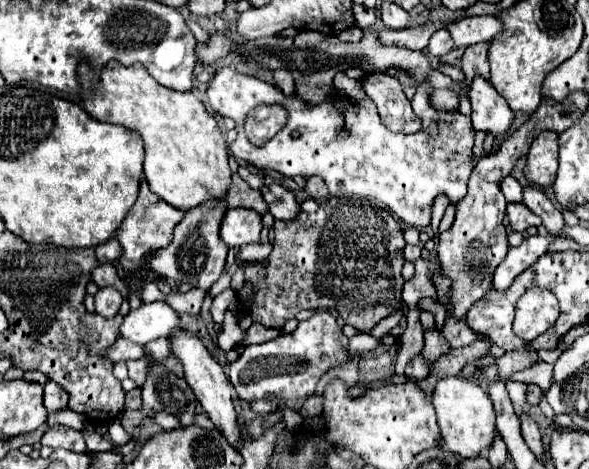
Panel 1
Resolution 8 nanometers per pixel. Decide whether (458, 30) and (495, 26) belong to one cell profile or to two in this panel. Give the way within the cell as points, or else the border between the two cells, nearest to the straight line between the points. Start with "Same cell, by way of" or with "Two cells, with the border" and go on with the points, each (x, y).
Same cell, by way of (458, 32)

